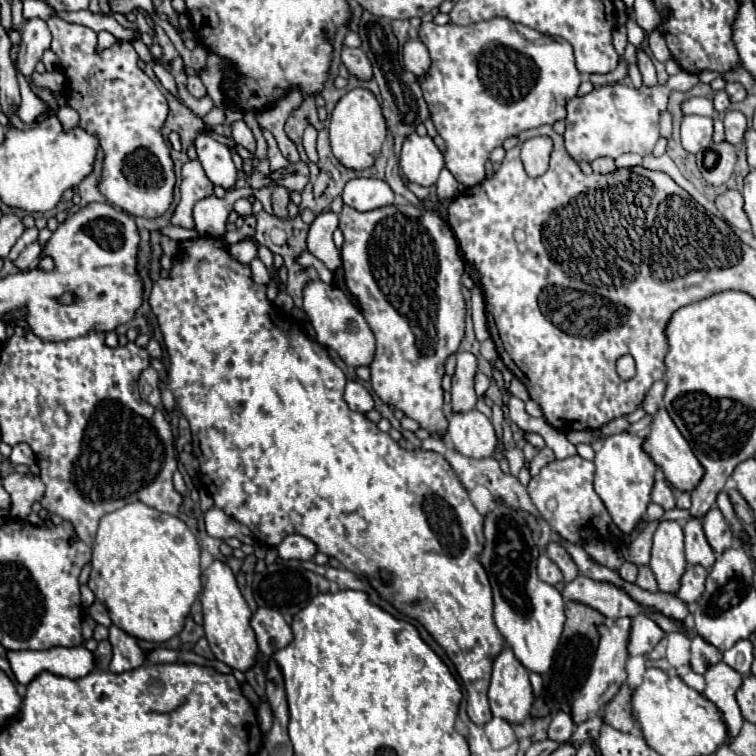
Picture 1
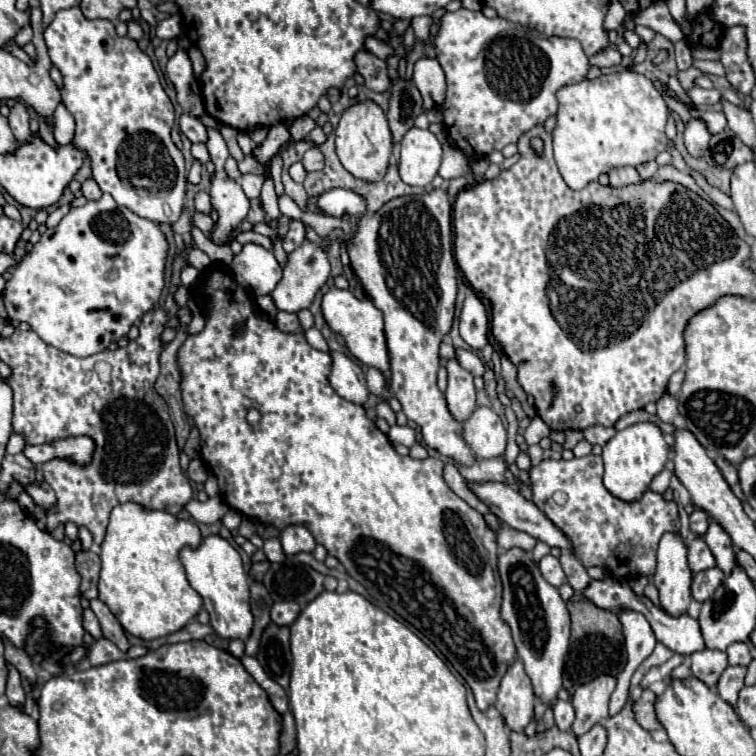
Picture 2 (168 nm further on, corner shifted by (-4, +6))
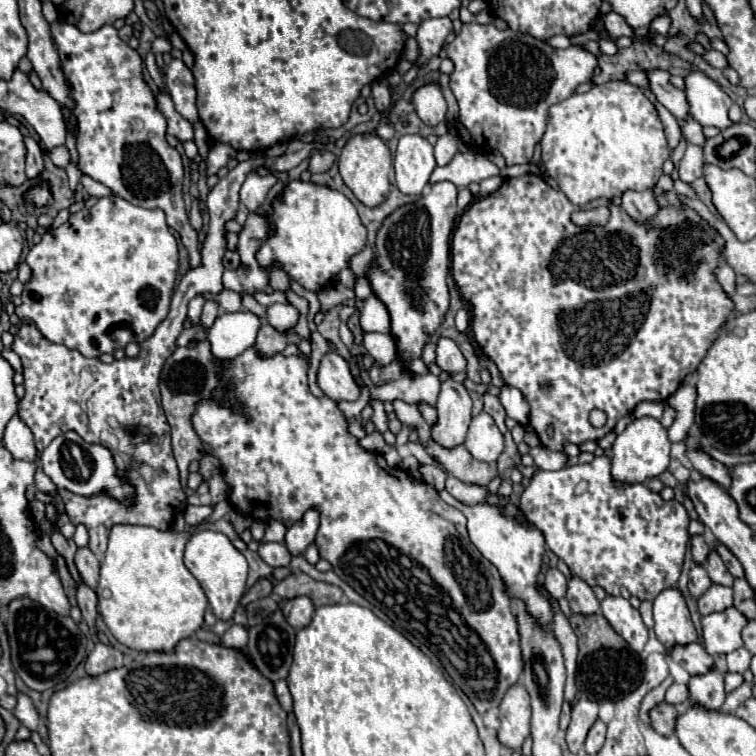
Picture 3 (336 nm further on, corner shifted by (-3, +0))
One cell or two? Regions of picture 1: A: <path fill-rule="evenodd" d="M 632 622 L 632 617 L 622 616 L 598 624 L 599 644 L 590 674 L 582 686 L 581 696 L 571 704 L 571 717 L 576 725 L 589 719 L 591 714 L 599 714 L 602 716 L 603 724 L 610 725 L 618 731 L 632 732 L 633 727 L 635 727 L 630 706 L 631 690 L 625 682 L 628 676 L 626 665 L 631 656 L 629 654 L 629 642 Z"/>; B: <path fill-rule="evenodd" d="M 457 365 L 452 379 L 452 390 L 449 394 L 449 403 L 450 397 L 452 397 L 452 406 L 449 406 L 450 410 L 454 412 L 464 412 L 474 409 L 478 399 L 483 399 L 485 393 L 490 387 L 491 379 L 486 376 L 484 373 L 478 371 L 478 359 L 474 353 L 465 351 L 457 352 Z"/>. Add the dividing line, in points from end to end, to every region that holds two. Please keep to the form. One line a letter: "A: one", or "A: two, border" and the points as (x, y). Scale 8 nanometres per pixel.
A: two, border (624, 681), (600, 709), (599, 713)
B: two, border (479, 372), (474, 378), (474, 391), (479, 398)

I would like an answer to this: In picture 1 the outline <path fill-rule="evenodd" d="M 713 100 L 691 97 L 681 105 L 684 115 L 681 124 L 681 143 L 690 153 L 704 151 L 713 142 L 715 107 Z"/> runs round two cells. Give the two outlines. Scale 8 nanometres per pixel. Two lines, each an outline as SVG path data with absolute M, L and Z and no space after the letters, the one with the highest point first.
M691 97L681 105L682 113L684 116L690 115L703 115L712 116L716 115L715 107L713 107L713 100L704 97Z
M692 114L684 116L681 124L681 143L690 153L704 151L713 142L715 117Z

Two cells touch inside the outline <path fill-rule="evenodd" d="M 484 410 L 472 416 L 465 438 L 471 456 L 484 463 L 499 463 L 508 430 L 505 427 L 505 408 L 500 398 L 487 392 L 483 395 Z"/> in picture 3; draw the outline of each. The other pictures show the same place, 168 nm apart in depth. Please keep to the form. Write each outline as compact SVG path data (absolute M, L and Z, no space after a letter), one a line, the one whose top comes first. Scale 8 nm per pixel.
M487 392L483 395L483 401L484 401L484 410L493 417L493 420L497 427L501 430L501 433L507 435L508 430L507 427L505 427L505 417L506 412L505 408L502 407L502 403L500 398L495 395L492 395L491 393Z
M485 410L472 416L465 438L465 447L471 456L484 463L499 463L499 455L503 453L506 435L495 424L493 417Z

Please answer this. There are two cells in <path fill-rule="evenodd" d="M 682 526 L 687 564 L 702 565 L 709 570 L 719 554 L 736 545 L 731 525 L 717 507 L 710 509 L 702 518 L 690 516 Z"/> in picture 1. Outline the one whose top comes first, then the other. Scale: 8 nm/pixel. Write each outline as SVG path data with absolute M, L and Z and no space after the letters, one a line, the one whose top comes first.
M717 507L710 509L701 518L702 528L710 547L717 555L726 548L736 545L731 532L731 525L726 522L724 514Z
M690 516L690 519L682 526L687 564L702 565L707 570L711 569L718 555L712 550L706 539L701 518Z

